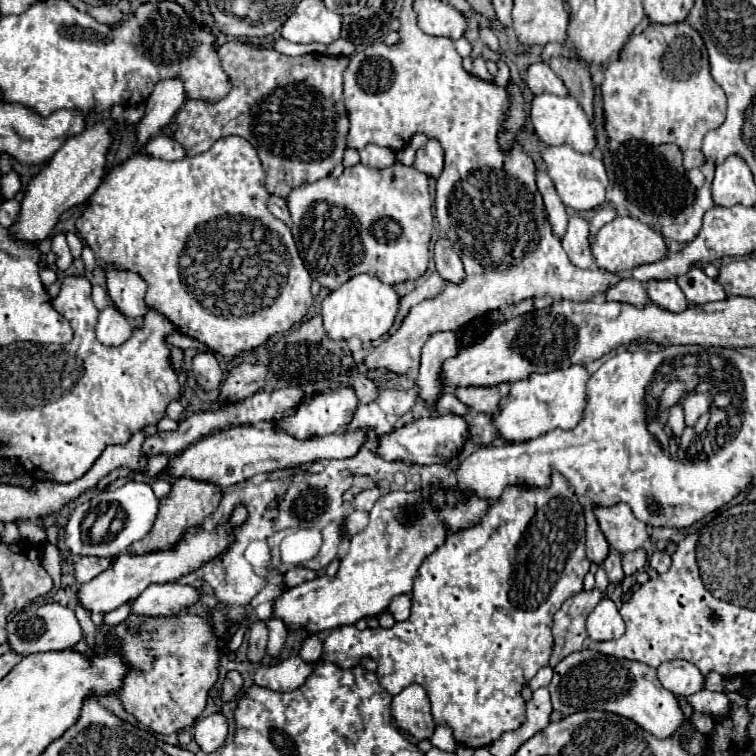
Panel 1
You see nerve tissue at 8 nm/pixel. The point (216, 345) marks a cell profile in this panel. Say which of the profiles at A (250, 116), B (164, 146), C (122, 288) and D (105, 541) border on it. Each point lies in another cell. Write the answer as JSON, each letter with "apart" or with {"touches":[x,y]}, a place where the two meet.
{"A":{"touches":[250,145]},"B":{"touches":[162,159]},"C":{"touches":[138,275]},"D":"apart"}

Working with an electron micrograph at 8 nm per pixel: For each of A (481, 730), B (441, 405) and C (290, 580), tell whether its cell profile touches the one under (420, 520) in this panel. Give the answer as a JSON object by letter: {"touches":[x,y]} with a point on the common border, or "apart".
{"A":{"touches":[444,543]},"B":"apart","C":{"touches":[301,583]}}

